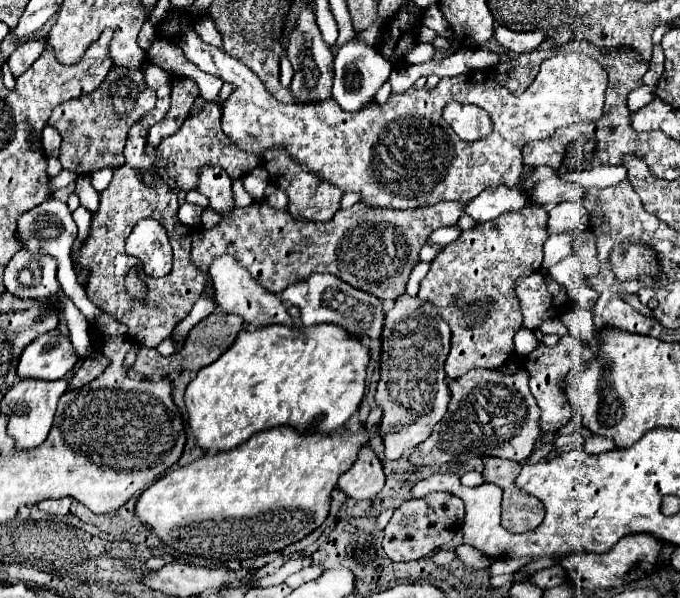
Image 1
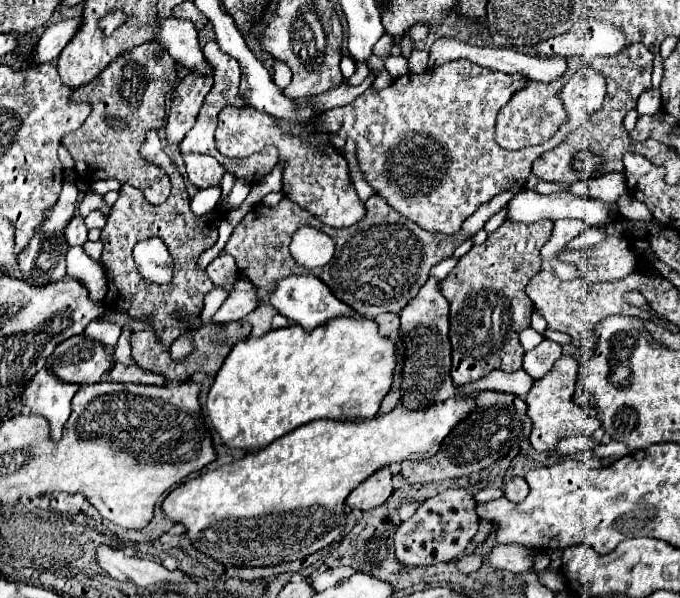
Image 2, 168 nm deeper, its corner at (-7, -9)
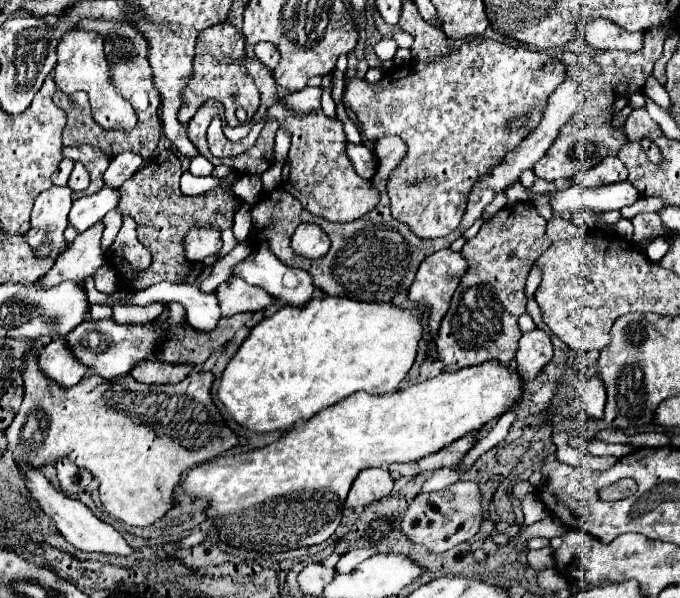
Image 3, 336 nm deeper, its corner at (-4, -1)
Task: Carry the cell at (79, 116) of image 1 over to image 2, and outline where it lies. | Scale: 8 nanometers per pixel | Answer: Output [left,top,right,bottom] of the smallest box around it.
[61,44,177,204]

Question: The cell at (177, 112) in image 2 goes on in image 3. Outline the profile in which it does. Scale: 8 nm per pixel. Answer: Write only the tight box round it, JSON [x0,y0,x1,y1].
[178,24,260,127]

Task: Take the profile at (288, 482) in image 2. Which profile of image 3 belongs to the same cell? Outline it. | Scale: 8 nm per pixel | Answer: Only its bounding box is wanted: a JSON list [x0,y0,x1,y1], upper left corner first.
[184,362,524,552]

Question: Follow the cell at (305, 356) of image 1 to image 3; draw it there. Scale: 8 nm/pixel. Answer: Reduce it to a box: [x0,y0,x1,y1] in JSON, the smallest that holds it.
[218,296,426,432]

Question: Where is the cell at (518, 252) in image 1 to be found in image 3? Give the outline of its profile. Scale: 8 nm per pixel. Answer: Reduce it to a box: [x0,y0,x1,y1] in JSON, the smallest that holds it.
[436,202,552,372]

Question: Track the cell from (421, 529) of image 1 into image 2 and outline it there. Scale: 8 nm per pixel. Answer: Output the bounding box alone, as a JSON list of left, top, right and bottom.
[393,488,479,568]

